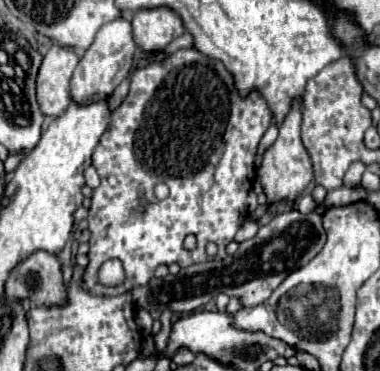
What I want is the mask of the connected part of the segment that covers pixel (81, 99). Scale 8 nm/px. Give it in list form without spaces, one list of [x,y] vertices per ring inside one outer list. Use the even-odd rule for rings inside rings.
[[[124,16],[104,24],[100,32],[96,34],[96,40],[92,46],[84,52],[80,64],[76,66],[76,72],[72,76],[72,100],[78,104],[90,104],[92,100],[100,100],[108,94],[114,92],[114,88],[128,76],[132,62],[136,58],[138,46],[132,34],[132,22],[126,20]]]

